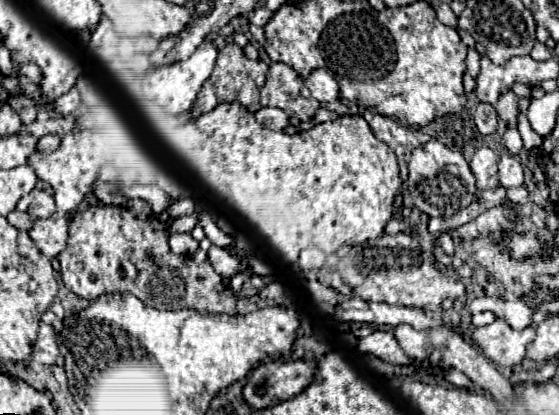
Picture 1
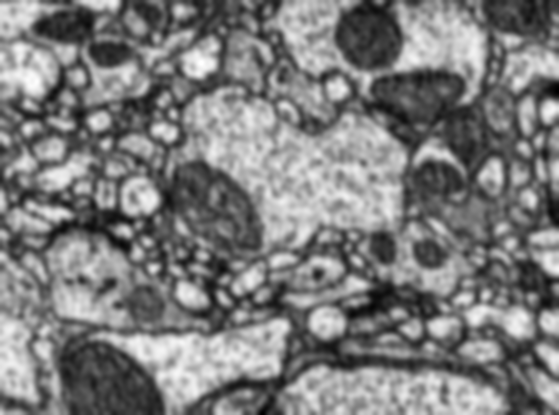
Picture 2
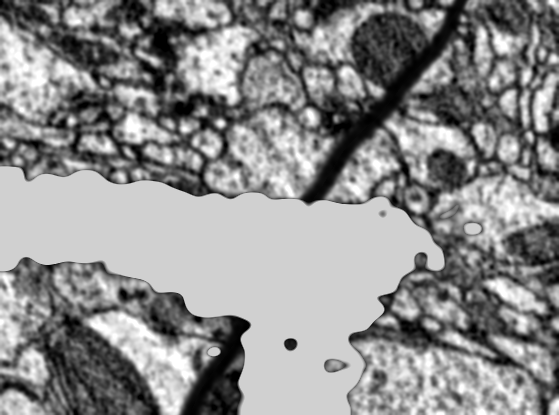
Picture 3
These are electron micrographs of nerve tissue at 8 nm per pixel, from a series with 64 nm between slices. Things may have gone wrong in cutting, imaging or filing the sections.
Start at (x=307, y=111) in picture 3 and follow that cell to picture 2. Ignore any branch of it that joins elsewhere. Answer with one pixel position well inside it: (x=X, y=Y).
(x=288, y=111)

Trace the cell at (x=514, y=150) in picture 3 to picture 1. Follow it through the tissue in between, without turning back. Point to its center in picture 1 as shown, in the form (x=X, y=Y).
(x=511, y=170)

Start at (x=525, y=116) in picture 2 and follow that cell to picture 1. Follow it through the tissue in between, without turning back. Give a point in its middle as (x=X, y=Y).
(x=507, y=108)

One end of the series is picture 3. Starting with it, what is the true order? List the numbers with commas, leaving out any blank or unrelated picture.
3, 1, 2

